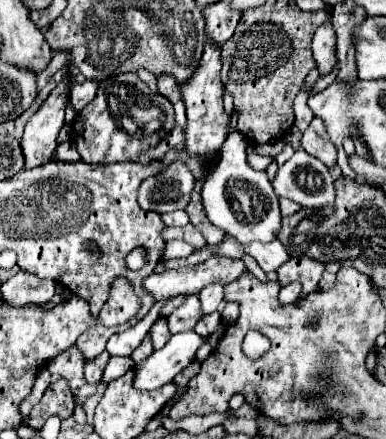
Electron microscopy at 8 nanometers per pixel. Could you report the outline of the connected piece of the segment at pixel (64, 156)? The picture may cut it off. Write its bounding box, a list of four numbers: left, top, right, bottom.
[54,141,80,161]

